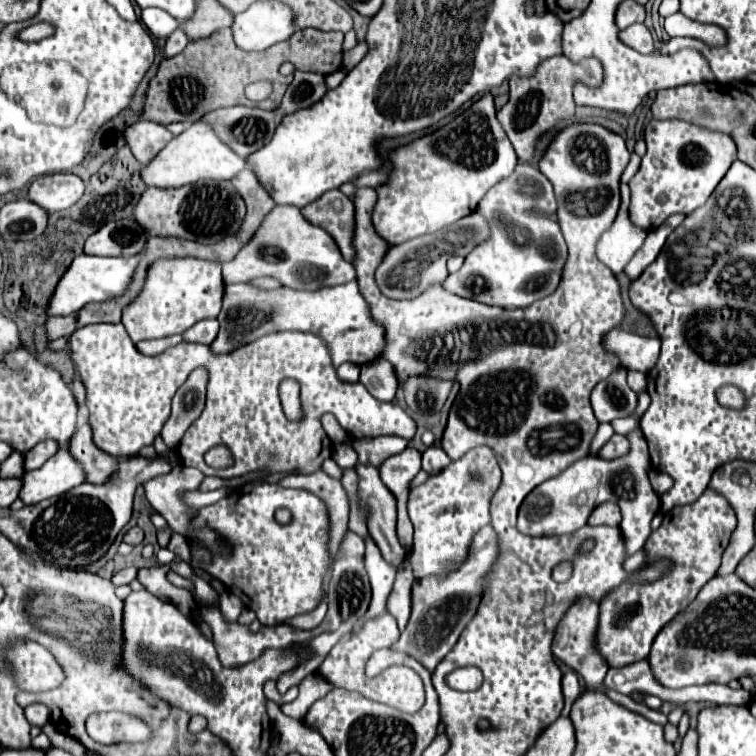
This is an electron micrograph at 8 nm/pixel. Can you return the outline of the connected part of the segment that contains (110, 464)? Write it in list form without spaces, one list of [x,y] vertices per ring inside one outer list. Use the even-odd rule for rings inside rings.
[[[89,423],[77,427],[69,441],[69,451],[83,465],[89,483],[103,483],[117,471],[117,459],[93,443],[93,431]]]

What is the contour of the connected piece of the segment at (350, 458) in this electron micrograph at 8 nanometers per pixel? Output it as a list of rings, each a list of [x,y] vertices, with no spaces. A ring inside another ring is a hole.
[[[349,443],[337,445],[333,449],[333,459],[335,459],[335,463],[341,469],[347,469],[347,467],[355,467],[357,465],[357,453],[355,453],[355,449]]]

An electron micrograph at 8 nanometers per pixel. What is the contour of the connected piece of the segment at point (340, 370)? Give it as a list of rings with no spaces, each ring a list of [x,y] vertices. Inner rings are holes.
[[[343,363],[343,365],[337,367],[337,375],[339,375],[343,381],[357,381],[357,379],[359,379],[359,365]]]

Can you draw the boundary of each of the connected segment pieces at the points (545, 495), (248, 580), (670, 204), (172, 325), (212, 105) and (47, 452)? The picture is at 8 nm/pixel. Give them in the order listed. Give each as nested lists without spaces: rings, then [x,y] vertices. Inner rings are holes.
[[[637,431],[637,433],[629,433],[627,437],[633,443],[627,457],[605,461],[605,459],[599,459],[597,455],[587,455],[587,457],[575,461],[571,467],[567,467],[561,475],[537,485],[521,503],[517,529],[521,533],[533,535],[533,537],[571,535],[587,523],[591,511],[597,505],[601,505],[605,501],[613,501],[613,503],[619,503],[619,507],[623,509],[621,513],[627,517],[635,515],[633,511],[639,513],[641,537],[625,537],[625,541],[629,545],[629,555],[639,551],[643,547],[643,541],[647,541],[651,535],[649,525],[651,525],[651,519],[655,517],[655,513],[659,511],[659,495],[653,491],[653,487],[647,479],[645,469],[649,467],[649,451],[647,451],[643,433]]]
[[[275,483],[245,485],[245,493],[237,493],[237,501],[235,501],[235,495],[231,493],[225,499],[217,501],[215,505],[199,509],[193,525],[201,527],[205,523],[209,527],[213,527],[215,531],[219,531],[229,541],[233,555],[229,561],[213,557],[213,565],[197,565],[195,561],[193,561],[193,565],[209,571],[233,595],[241,597],[245,607],[249,607],[257,613],[257,619],[261,621],[261,625],[285,623],[287,619],[291,619],[295,615],[303,615],[303,613],[317,609],[317,605],[325,599],[325,595],[327,595],[325,593],[325,575],[329,573],[329,569],[335,563],[335,559],[331,557],[329,547],[327,547],[331,523],[329,523],[329,511],[325,504],[313,493],[303,491],[303,489],[285,489]],[[281,507],[289,509],[293,515],[293,521],[285,527],[279,525],[277,521],[273,521],[275,511]]]
[[[679,119],[651,121],[645,127],[647,153],[641,161],[641,169],[629,181],[631,207],[629,215],[635,225],[645,231],[657,229],[667,217],[675,213],[689,215],[703,207],[709,195],[715,191],[731,163],[735,161],[737,147],[725,133],[715,133]]]
[[[161,259],[149,267],[143,293],[123,311],[123,325],[129,337],[139,343],[143,339],[159,339],[187,331],[201,319],[217,317],[221,311],[223,279],[221,265],[201,259]]]
[[[221,29],[205,39],[191,41],[183,53],[161,61],[157,75],[149,83],[143,119],[149,119],[161,125],[169,125],[175,121],[195,123],[209,111],[229,107],[229,105],[247,105],[247,107],[259,107],[259,109],[279,107],[281,97],[293,79],[293,77],[283,77],[279,73],[279,67],[285,61],[291,61],[299,71],[331,75],[339,71],[343,65],[343,33],[299,29],[297,33],[293,33],[289,41],[277,43],[265,51],[253,51],[253,53],[247,53],[235,47],[231,29]],[[205,57],[211,57],[209,65],[205,65]],[[197,63],[201,63],[203,71],[205,67],[217,67],[217,73],[213,73],[213,77],[207,79],[205,85],[197,79]],[[253,81],[269,81],[273,85],[273,93],[269,95],[269,99],[249,101],[245,97],[245,87]]]
[[[45,439],[45,441],[37,443],[31,451],[25,453],[25,471],[39,469],[39,467],[41,467],[47,459],[51,459],[57,451],[59,451],[59,443],[55,443],[53,439]]]

